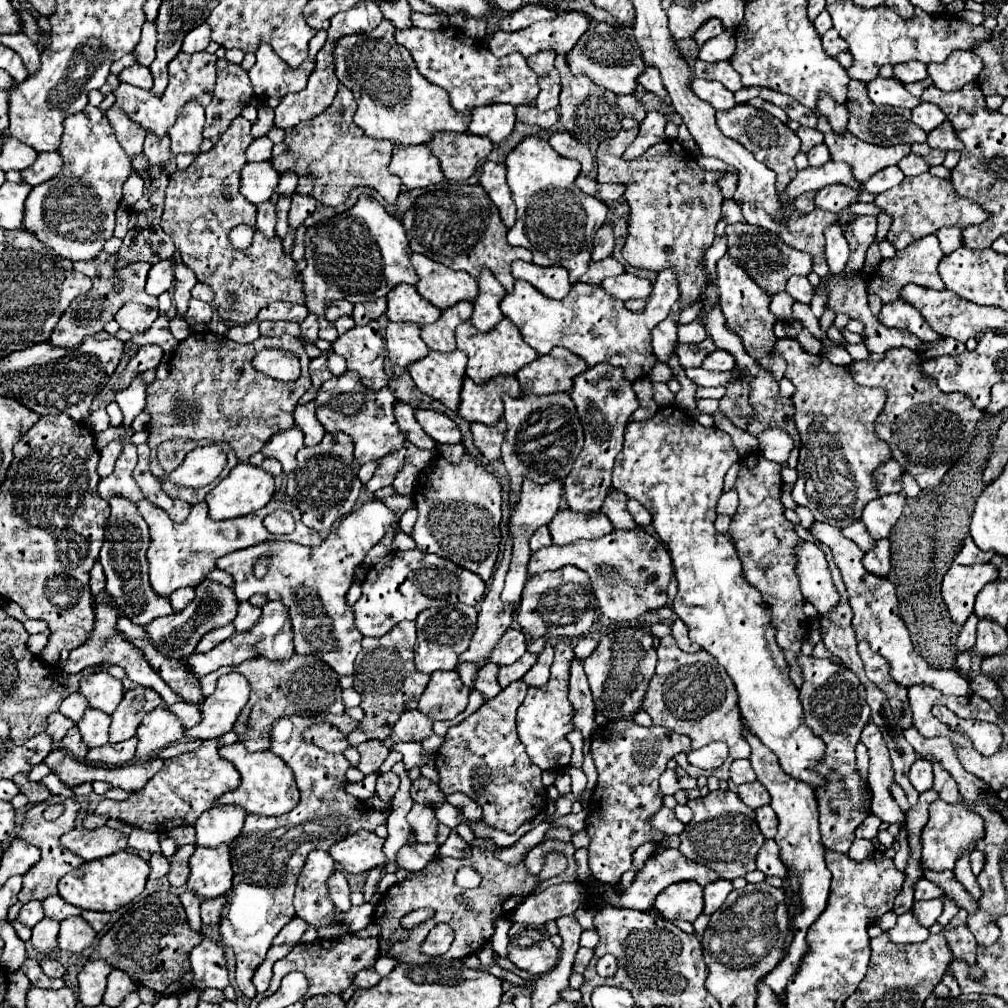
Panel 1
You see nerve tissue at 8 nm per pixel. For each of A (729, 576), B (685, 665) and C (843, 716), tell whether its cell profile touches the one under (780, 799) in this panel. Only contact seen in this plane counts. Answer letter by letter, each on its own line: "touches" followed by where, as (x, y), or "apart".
A: touches (778, 760)
B: touches (747, 742)
C: touches (818, 822)

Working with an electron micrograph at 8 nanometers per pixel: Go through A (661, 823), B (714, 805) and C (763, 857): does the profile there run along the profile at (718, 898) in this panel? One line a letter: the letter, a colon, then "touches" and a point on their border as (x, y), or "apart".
A: apart
B: touches (726, 878)
C: apart

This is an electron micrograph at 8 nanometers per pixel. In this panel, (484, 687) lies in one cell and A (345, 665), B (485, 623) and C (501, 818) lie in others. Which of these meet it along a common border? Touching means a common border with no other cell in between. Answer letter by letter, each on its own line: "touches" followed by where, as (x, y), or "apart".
A: apart
B: touches (483, 666)
C: touches (494, 696)

